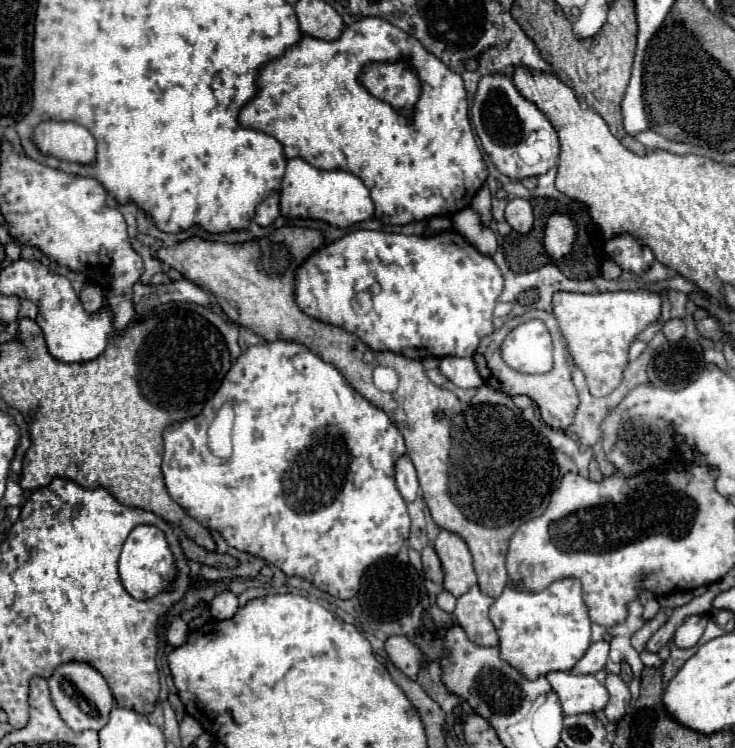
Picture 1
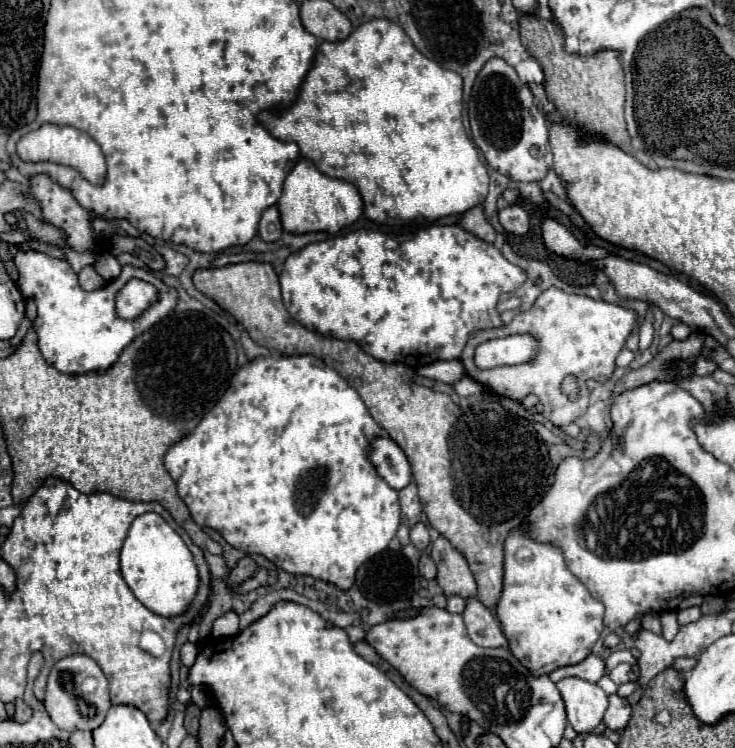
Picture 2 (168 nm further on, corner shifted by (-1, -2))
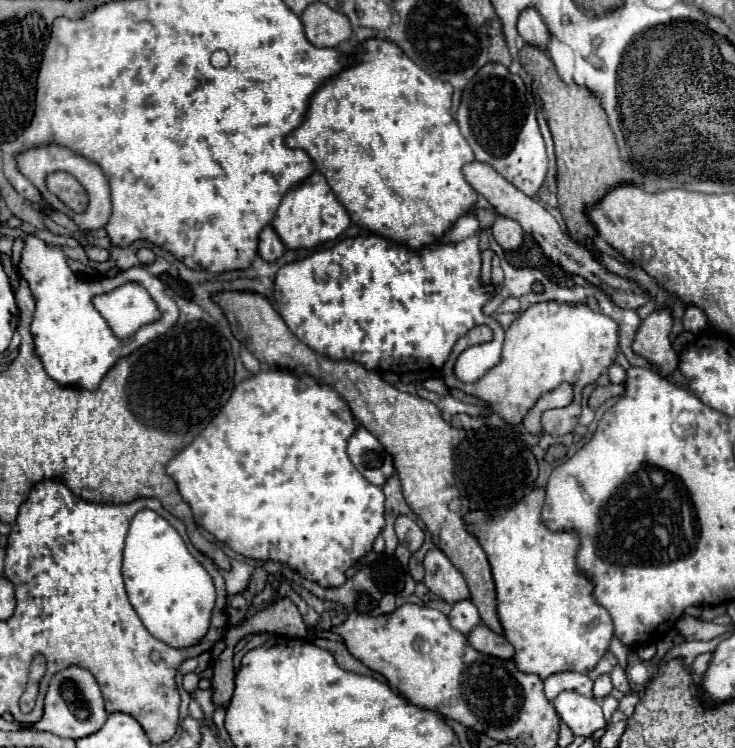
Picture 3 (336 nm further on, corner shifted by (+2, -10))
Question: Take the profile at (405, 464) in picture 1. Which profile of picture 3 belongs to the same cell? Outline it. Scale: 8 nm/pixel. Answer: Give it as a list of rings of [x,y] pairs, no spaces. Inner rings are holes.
[[[359,426],[357,432],[351,436],[347,454],[353,466],[375,486],[383,486],[395,474],[391,454],[363,426]]]

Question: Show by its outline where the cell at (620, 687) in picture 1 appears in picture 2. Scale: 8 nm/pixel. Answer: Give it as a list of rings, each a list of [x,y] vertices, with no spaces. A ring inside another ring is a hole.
[[[612,694],[610,696],[610,706],[604,714],[604,724],[606,724],[608,730],[620,732],[622,728],[626,728],[628,720],[630,720],[630,714],[632,714],[632,708],[630,708],[628,700],[620,698],[618,694]]]

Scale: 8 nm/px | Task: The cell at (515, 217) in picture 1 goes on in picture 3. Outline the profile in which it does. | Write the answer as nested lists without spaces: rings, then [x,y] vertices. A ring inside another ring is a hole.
[[[499,216],[495,222],[493,222],[493,236],[495,240],[501,244],[501,248],[505,250],[515,250],[519,248],[519,244],[523,242],[523,230],[521,226],[511,220],[511,218],[505,218],[505,216]]]

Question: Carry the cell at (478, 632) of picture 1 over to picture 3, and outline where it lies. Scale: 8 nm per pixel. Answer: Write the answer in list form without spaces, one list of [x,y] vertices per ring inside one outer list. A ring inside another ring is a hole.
[[[479,624],[475,626],[469,634],[467,634],[467,640],[469,644],[483,652],[483,654],[491,654],[491,656],[497,656],[497,658],[513,658],[513,646],[505,640],[503,634],[495,634],[493,630],[489,630],[485,624]]]

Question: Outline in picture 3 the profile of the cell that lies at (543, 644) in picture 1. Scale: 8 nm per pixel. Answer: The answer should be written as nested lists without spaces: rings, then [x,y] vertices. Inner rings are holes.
[[[537,488],[509,510],[493,516],[477,510],[465,516],[467,528],[479,538],[489,558],[497,588],[497,614],[505,638],[515,648],[513,660],[521,672],[537,674],[541,680],[565,670],[589,672],[613,638],[607,610],[595,604],[591,584],[577,574],[577,534],[547,530],[541,522],[543,500],[545,492]]]

